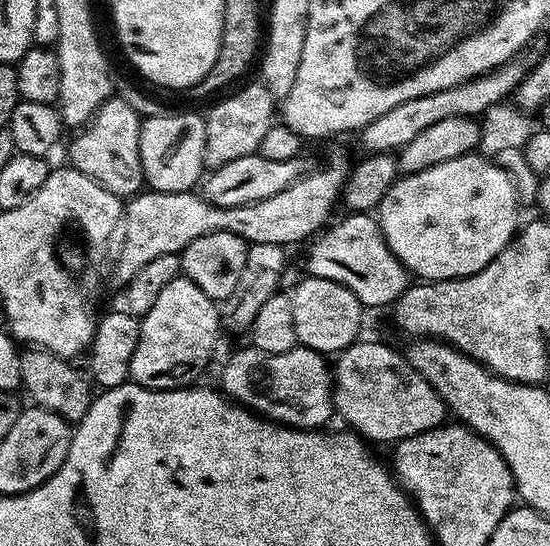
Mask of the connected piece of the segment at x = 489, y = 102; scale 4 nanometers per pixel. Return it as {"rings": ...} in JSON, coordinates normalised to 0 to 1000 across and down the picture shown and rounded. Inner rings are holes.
{"rings":[[[938,104],[927,115],[913,115],[902,130],[885,137],[869,137],[865,145],[845,148],[838,156],[824,156],[824,163],[795,163],[795,170],[773,170],[773,178],[751,178],[751,185],[736,185],[707,200],[707,207],[693,207],[671,229],[664,229],[651,242],[649,253],[662,271],[662,278],[684,284],[695,277],[722,280],[758,244],[780,236],[795,222],[809,222],[809,214],[876,214],[893,194],[913,190],[944,159],[944,152],[956,141],[962,123],[949,115],[949,106]]]}

